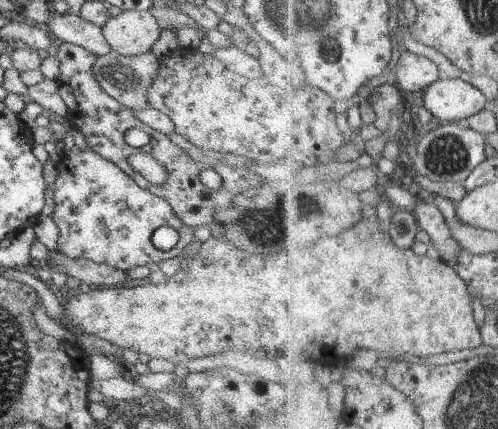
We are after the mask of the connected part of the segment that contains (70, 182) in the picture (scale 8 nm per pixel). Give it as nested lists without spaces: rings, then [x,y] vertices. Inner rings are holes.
[[[73,147],[64,154],[65,158],[58,161],[62,161],[62,164],[57,165],[57,176],[52,184],[54,208],[51,218],[58,228],[56,251],[63,253],[70,259],[82,258],[126,272],[132,267],[138,267],[138,265],[148,265],[151,261],[158,263],[162,259],[180,257],[182,249],[188,243],[192,243],[195,229],[183,225],[164,199],[140,188],[131,177],[128,177],[114,163],[100,157],[90,149],[79,150]],[[162,225],[172,227],[178,233],[177,243],[167,252],[156,249],[150,242],[151,233]]]

